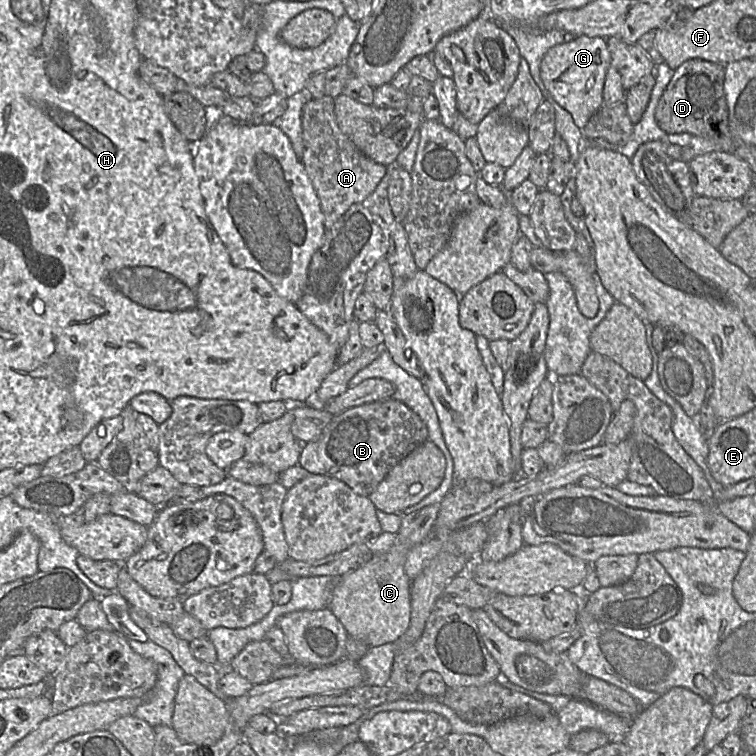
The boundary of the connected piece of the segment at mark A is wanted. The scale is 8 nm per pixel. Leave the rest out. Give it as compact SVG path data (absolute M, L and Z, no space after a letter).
M334 98L311 99L302 108L303 157L301 161L320 200L325 229L330 229L357 203L367 199L384 175L387 166L376 163L360 152L340 129L334 112Z

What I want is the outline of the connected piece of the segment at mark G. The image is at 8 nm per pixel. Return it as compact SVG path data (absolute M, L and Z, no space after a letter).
M577 36L572 40L551 47L540 64L541 80L551 98L568 111L579 129L583 129L591 116L603 106L603 87L611 55L606 39L602 37Z

